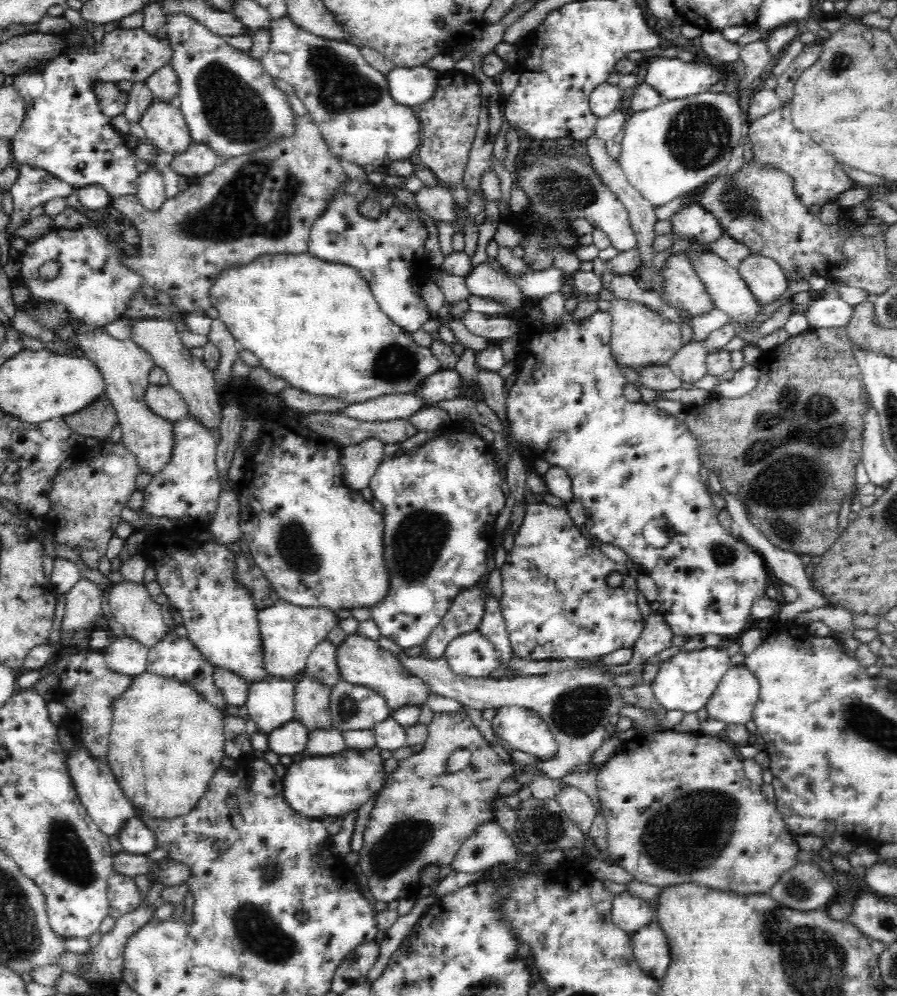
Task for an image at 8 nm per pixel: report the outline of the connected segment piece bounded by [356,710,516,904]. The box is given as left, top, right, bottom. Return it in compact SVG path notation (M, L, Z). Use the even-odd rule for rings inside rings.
M464 710L436 712L427 727L429 733L424 748L417 753L414 752L406 760L401 760L400 766L388 776L382 790L370 806L370 818L365 826L366 834L363 834L368 846L358 851L359 860L356 866L359 866L363 882L378 902L388 904L410 898L420 892L419 876L426 866L435 864L441 869L450 865L460 847L473 832L483 824L495 820L493 802L500 795L500 783L516 772L513 766L503 763L500 756L494 753ZM458 749L470 750L472 760L462 770L449 770L451 758Z

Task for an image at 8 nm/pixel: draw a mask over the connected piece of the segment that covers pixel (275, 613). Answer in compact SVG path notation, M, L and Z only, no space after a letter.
M280 599L272 606L259 610L258 616L259 634L261 635L263 668L268 676L274 676L277 679L293 680L297 674L302 674L309 655L328 638L330 632L338 626L336 612L328 607L301 607L294 606L292 603Z

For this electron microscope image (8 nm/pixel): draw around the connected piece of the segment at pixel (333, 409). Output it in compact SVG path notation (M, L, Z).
M290 386L282 390L278 395L285 402L286 406L304 413L340 413L341 410L350 405L343 398L313 396L313 394L308 394L303 390Z

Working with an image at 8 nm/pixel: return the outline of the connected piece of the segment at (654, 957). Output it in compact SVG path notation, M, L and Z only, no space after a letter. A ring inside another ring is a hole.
M656 920L631 935L632 950L638 966L652 978L664 978L670 964L666 935Z

